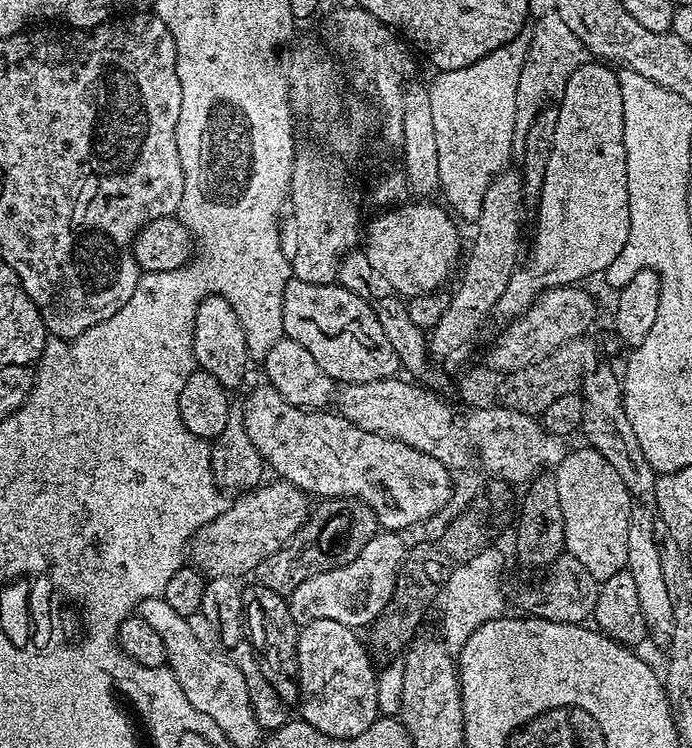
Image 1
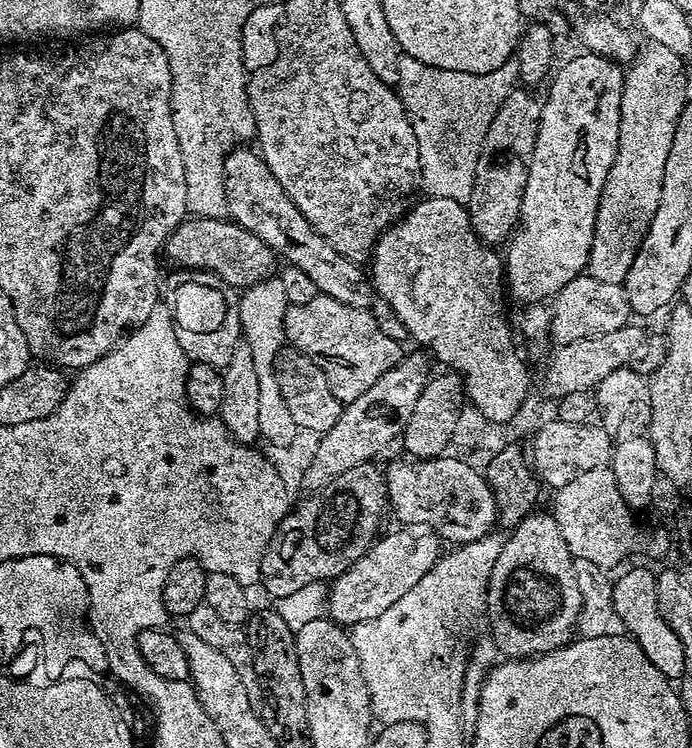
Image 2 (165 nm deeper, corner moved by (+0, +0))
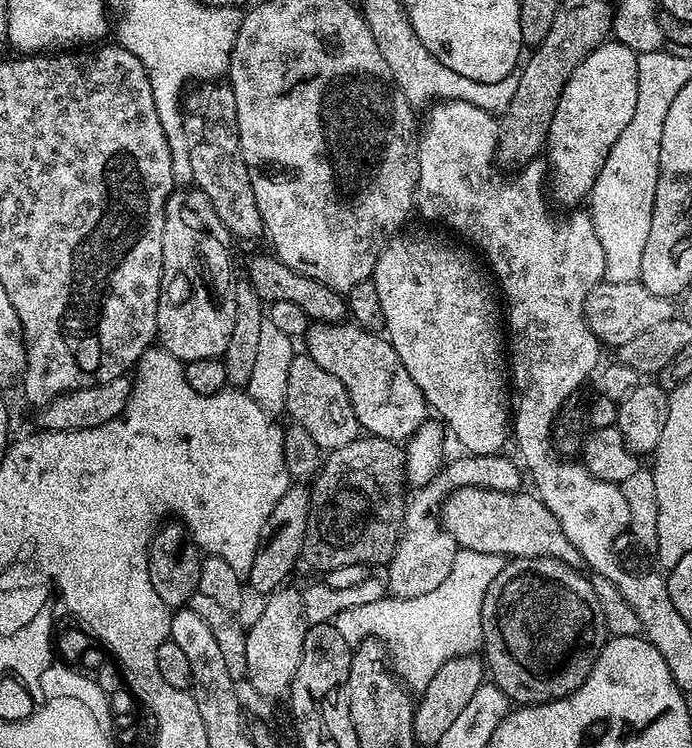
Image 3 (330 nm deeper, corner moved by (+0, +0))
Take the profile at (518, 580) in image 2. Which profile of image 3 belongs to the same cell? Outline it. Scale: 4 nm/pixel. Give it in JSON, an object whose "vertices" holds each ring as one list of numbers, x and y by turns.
{"vertices":[[553,556,512,558,505,563,498,578,490,582,490,590,482,598,482,656,491,683,502,689,513,705,547,706,578,690,610,638,591,579,578,571,577,567]]}

